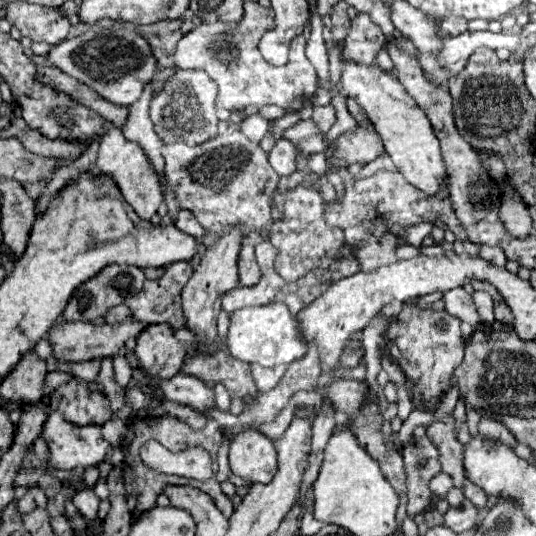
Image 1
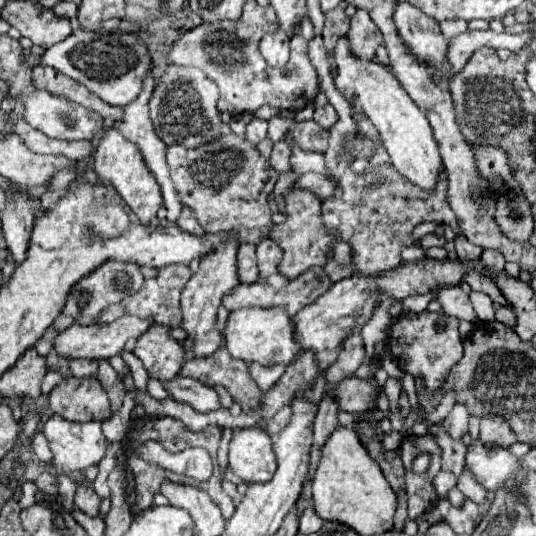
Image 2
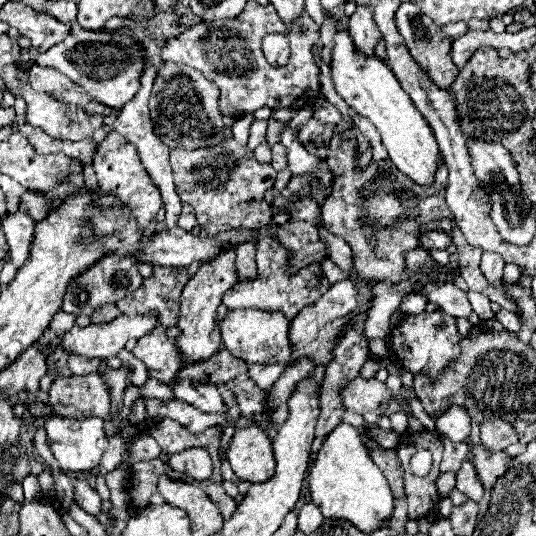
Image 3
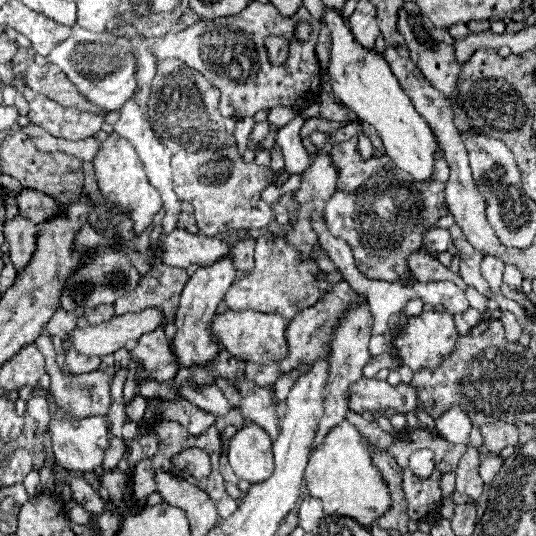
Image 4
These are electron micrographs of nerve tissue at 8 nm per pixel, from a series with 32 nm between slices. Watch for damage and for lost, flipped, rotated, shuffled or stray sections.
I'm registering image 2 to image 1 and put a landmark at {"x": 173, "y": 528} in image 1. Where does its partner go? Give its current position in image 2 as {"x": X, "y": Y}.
{"x": 173, "y": 528}

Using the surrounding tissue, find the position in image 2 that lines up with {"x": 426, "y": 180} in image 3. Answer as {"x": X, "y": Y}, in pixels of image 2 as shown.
{"x": 426, "y": 180}

